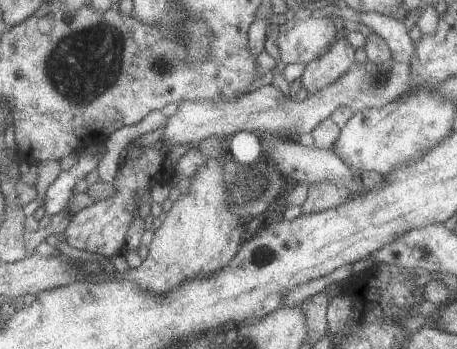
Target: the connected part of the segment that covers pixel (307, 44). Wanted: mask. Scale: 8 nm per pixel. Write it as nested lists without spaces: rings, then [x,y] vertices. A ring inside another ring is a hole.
[[[293,17],[289,21],[279,20],[277,55],[284,64],[306,65],[329,48],[328,45],[336,33],[331,19],[308,17],[299,20]]]

